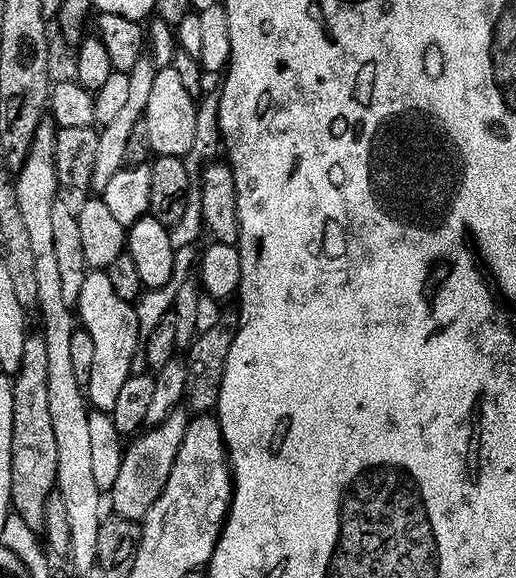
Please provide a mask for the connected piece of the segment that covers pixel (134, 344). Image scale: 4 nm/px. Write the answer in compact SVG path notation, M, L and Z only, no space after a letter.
M92 271L82 283L78 321L90 339L94 339L94 367L90 371L90 383L86 386L87 400L93 410L111 415L122 386L133 376L132 364L136 361L136 352L139 354L142 349L138 315L135 308L123 301L118 291L114 291L107 272Z

